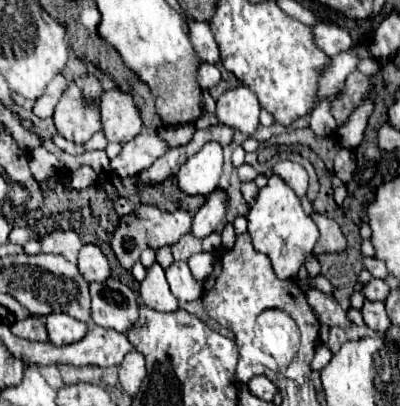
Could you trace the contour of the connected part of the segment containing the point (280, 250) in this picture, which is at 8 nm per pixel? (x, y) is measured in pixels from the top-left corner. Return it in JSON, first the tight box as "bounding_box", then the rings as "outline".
{"bounding_box":[248,174,320,278],"outline":[[[276,174],[268,178],[266,188],[258,192],[256,204],[250,208],[248,214],[248,232],[252,236],[254,250],[266,254],[274,266],[278,278],[296,278],[300,266],[304,264],[306,256],[312,254],[320,232],[314,220],[302,210],[302,204],[294,190]]]}

